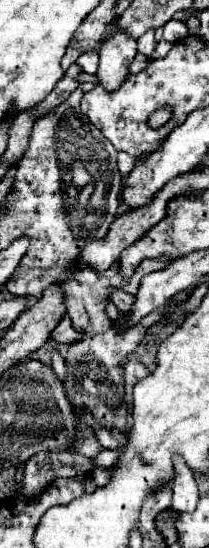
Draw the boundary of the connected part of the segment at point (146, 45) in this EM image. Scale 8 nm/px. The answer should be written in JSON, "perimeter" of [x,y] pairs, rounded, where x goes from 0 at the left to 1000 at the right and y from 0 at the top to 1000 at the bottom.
{"perimeter":[[[732,57],[722,60],[694,60],[684,68],[665,68],[656,71],[656,78],[665,78],[665,97],[684,97],[703,104],[722,102],[722,97],[742,93],[742,75],[732,75]]]}

